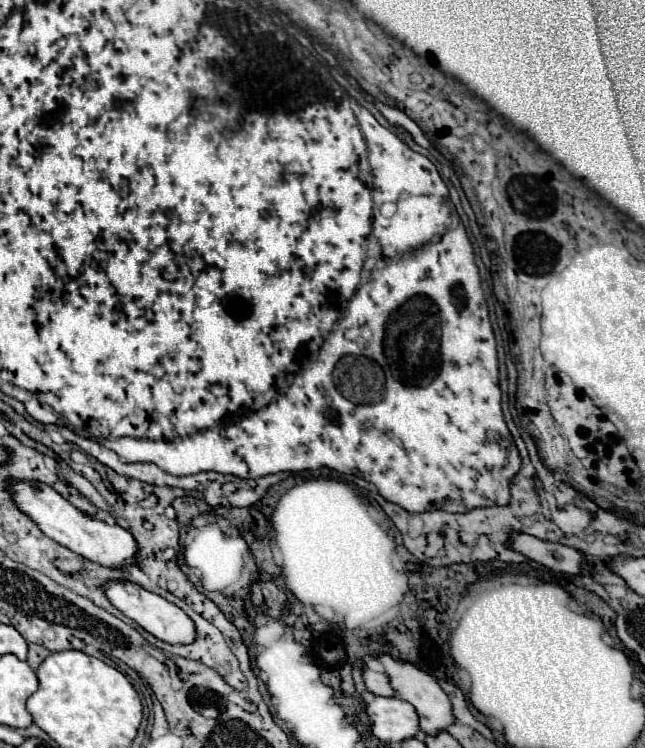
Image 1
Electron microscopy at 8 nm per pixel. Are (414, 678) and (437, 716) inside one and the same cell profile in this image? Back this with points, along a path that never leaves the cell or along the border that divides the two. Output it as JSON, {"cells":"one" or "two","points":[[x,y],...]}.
{"cells":"one","points":[[427,697]]}

